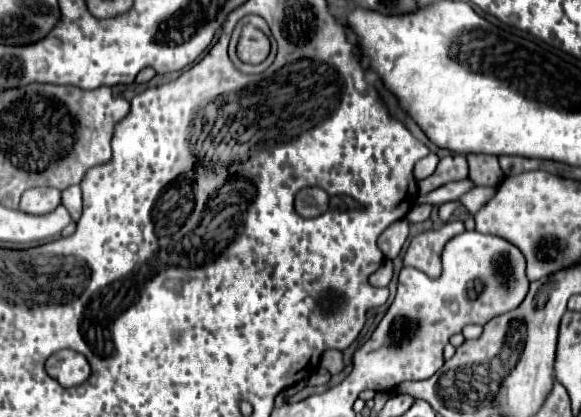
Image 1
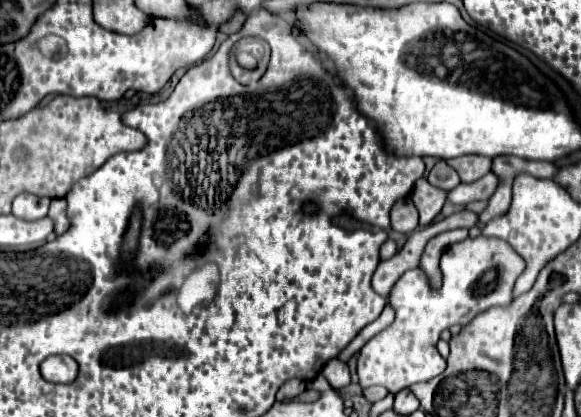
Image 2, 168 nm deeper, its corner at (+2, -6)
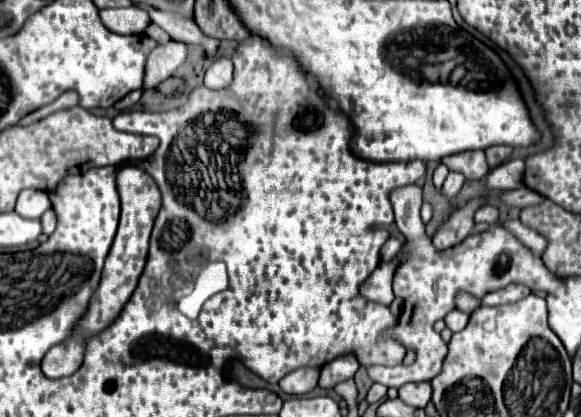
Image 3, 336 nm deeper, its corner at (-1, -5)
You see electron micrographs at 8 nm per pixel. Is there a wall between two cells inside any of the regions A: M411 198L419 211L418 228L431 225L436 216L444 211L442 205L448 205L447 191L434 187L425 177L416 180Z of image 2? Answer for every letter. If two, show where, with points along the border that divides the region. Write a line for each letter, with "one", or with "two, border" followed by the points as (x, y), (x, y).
A: one

